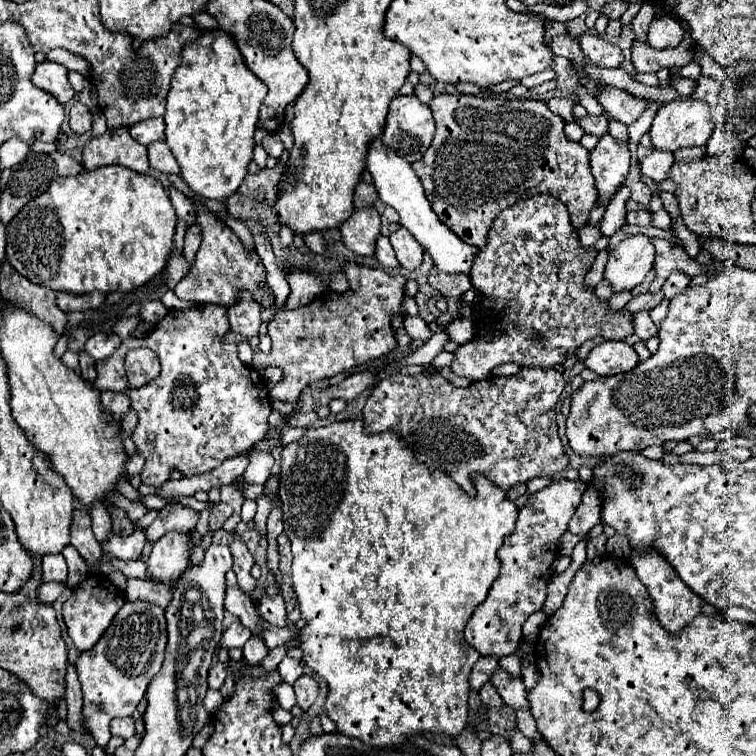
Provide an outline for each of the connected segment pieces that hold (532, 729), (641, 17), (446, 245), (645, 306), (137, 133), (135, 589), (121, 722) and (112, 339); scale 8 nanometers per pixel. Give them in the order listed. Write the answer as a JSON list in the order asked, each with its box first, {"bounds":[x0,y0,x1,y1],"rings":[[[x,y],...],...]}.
[{"bounds":[517,711,541,741],"rings":[[[517,711],[517,727],[531,741],[541,739],[541,733],[537,729],[537,723],[535,723],[535,719],[533,719],[533,715],[529,711]]]},{"bounds":[631,1,655,45],"rings":[[[647,1],[647,3],[641,5],[641,11],[637,13],[637,17],[631,23],[633,25],[633,33],[635,33],[633,41],[647,45],[647,33],[649,33],[649,27],[651,27],[653,19],[655,19],[655,5],[651,5]]]},{"bounds":[367,139,479,275],"rings":[[[375,139],[375,143],[371,143],[369,155],[367,155],[367,171],[371,171],[371,175],[375,179],[375,189],[379,193],[379,199],[399,213],[399,217],[401,217],[399,223],[417,239],[417,243],[423,247],[423,251],[431,255],[435,269],[441,273],[449,273],[449,275],[457,275],[457,273],[471,275],[471,267],[473,267],[473,261],[475,261],[479,249],[465,243],[445,223],[439,221],[439,217],[429,207],[429,201],[425,197],[423,187],[421,187],[417,175],[413,173],[411,165],[405,159],[397,157],[393,151],[385,149],[381,139]]]},{"bounds":[625,293,663,313],"rings":[[[645,293],[645,295],[639,295],[639,297],[631,299],[625,307],[627,307],[627,311],[631,311],[631,313],[649,311],[649,309],[657,307],[661,301],[663,301],[663,293],[655,293],[655,295],[653,295],[653,293]]]},{"bounds":[129,119,165,145],"rings":[[[145,119],[129,127],[129,135],[141,145],[149,145],[157,139],[163,139],[163,131],[165,131],[163,119]]]},{"bounds":[124,578,173,607],"rings":[[[128,578],[124,595],[128,601],[133,602],[137,601],[137,599],[143,599],[143,601],[155,603],[155,605],[159,605],[159,607],[165,607],[167,601],[173,597],[173,591],[171,591],[171,587],[167,587],[167,585],[163,585],[163,583],[145,581],[145,579]]]},{"bounds":[111,717,135,739],"rings":[[[125,717],[125,719],[113,719],[111,721],[111,735],[119,735],[123,739],[133,737],[135,733],[135,725],[133,725],[133,717]]]},{"bounds":[85,333,121,361],"rings":[[[97,333],[93,335],[93,339],[89,339],[89,343],[85,343],[85,353],[91,355],[95,361],[101,361],[113,355],[119,349],[119,345],[121,345],[121,339],[117,335]]]}]

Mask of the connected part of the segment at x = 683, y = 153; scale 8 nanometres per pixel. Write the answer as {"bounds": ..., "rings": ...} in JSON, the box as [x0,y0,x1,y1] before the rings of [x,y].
{"bounds":[674,147,706,162],"rings":[[[691,147],[687,149],[680,149],[674,153],[675,162],[689,162],[700,159],[706,155],[706,147]]]}

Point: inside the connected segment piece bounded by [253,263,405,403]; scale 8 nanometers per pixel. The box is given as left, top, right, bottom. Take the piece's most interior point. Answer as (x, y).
(335, 333)

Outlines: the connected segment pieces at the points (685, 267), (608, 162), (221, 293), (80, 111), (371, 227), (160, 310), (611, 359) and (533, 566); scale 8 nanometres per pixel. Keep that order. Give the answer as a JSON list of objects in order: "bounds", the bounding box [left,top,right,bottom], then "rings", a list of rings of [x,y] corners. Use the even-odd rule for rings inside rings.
[{"bounds":[651,237,703,279],"rings":[[[653,237],[651,243],[655,245],[655,263],[653,263],[653,269],[655,269],[657,277],[667,279],[675,271],[685,271],[687,275],[693,277],[693,275],[703,271],[701,265],[695,259],[687,257],[685,249],[679,249],[679,247],[671,245],[669,241],[657,239],[657,237]]]},{"bounds":[591,135,629,205],"rings":[[[603,135],[597,147],[591,151],[591,173],[595,189],[599,193],[599,205],[611,199],[627,179],[629,149],[625,143],[617,143],[611,135]]]},{"bounds":[173,197,273,307],"rings":[[[189,197],[189,199],[195,205],[195,225],[201,227],[203,239],[201,239],[201,247],[199,247],[197,257],[195,257],[195,265],[185,275],[185,279],[181,279],[175,285],[175,289],[173,289],[175,295],[179,299],[185,299],[185,301],[203,301],[203,303],[213,303],[213,305],[229,305],[229,303],[233,303],[239,289],[249,289],[249,291],[253,291],[253,297],[257,297],[257,301],[263,307],[271,307],[273,305],[271,289],[259,291],[259,287],[257,287],[259,281],[265,281],[265,269],[261,265],[261,259],[249,255],[243,249],[239,237],[225,223],[221,223],[203,203],[195,201],[193,197]]]},{"bounds":[69,103,91,133],"rings":[[[77,103],[75,107],[71,107],[69,123],[71,123],[71,129],[75,133],[91,131],[91,113],[89,113],[89,109],[83,103]]]},{"bounds":[339,207,381,257],"rings":[[[375,207],[355,209],[351,219],[341,223],[339,231],[341,231],[343,245],[349,251],[353,251],[359,257],[373,257],[377,237],[381,235],[377,209]]]},{"bounds":[141,301,169,325],"rings":[[[147,301],[141,305],[141,319],[145,323],[153,323],[157,325],[169,311],[165,309],[165,305],[161,301]]]},{"bounds":[585,341,639,375],"rings":[[[605,341],[593,347],[585,359],[587,369],[597,375],[617,375],[633,369],[639,363],[639,357],[633,347],[625,341]]]},{"bounds":[465,479,587,655],"rings":[[[559,479],[545,489],[529,495],[527,505],[519,511],[515,533],[505,539],[499,553],[503,561],[501,575],[497,577],[497,583],[493,583],[493,587],[489,589],[487,599],[475,609],[465,627],[467,643],[477,647],[477,651],[481,651],[483,655],[511,655],[519,645],[523,623],[531,613],[543,607],[549,577],[553,577],[551,565],[559,555],[559,537],[567,531],[567,523],[579,507],[585,489],[587,483],[579,479]]]}]

